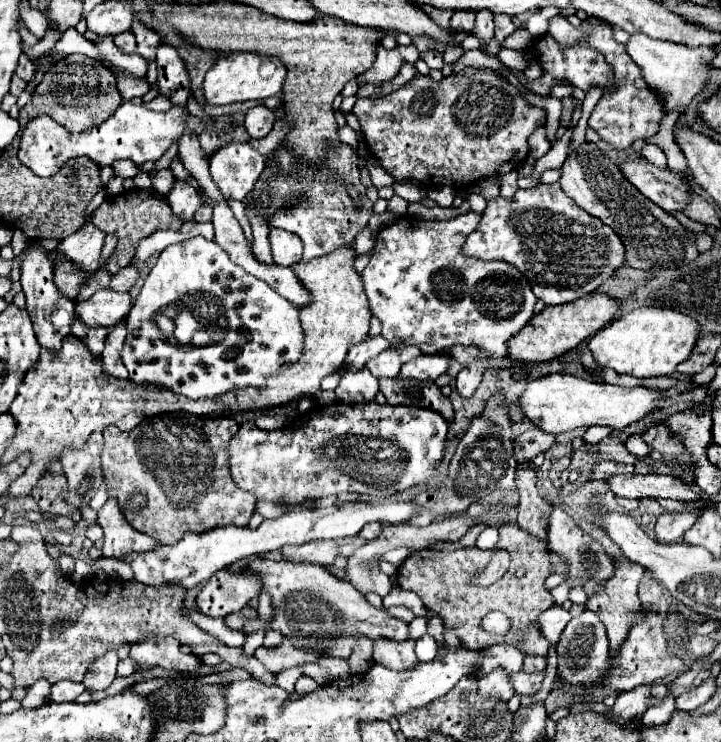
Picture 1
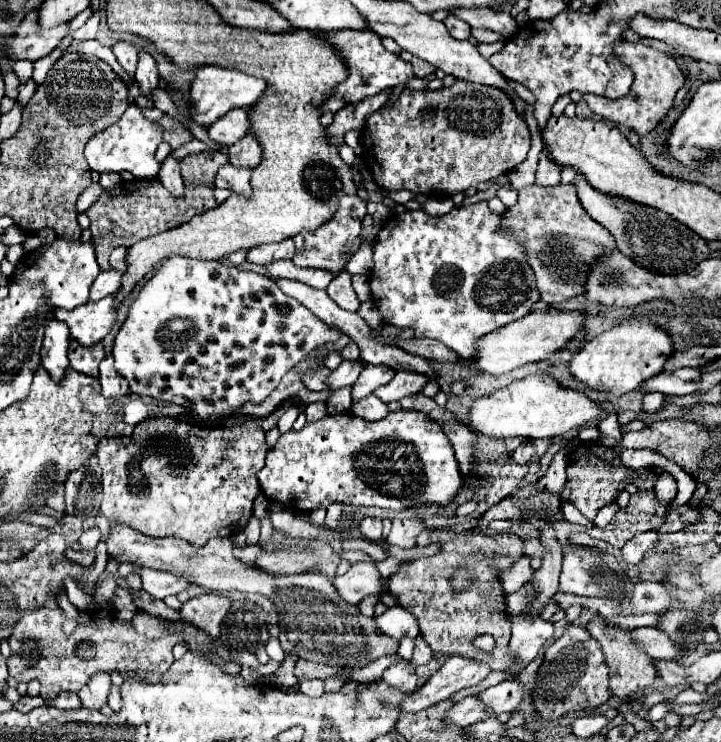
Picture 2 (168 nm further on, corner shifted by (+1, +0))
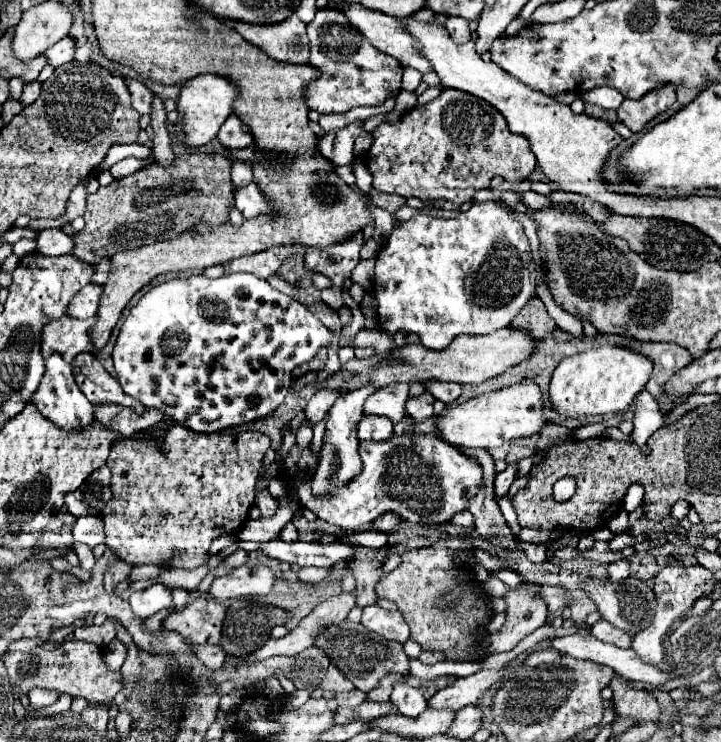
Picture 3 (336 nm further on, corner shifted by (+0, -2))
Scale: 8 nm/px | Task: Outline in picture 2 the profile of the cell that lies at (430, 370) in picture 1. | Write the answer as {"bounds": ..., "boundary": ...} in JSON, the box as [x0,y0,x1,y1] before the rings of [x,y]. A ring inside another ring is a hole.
{"bounds":[374,372,428,402],"boundary":[[[396,372],[394,380],[374,390],[374,394],[382,402],[392,402],[392,400],[400,400],[410,394],[418,394],[426,382],[428,382],[426,376],[418,376],[418,372]]]}

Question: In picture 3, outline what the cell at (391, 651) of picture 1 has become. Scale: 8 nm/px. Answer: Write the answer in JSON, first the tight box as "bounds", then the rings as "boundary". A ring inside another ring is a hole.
{"bounds":[391,682,427,718],"boundary":[[[407,682],[397,684],[393,688],[391,694],[391,702],[397,706],[397,710],[409,718],[417,718],[419,714],[423,714],[423,710],[427,708],[427,700],[423,698],[419,688],[411,688]]]}

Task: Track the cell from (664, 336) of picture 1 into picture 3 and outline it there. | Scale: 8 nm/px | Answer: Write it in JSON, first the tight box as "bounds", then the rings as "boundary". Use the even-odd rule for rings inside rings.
{"bounds":[549,346,653,418],"boundary":[[[599,346],[559,362],[549,382],[549,402],[565,418],[583,418],[595,414],[617,414],[631,406],[633,398],[645,388],[653,370],[647,356],[635,354],[623,346]]]}

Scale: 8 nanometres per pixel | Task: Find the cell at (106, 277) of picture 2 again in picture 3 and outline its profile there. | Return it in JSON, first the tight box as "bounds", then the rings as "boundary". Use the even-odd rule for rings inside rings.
{"bounds":[67,284,103,318],"boundary":[[[99,284],[83,286],[83,290],[79,290],[79,294],[75,294],[75,298],[71,300],[67,314],[71,314],[73,318],[93,318],[99,308],[101,290],[103,290],[103,286],[99,286]]]}

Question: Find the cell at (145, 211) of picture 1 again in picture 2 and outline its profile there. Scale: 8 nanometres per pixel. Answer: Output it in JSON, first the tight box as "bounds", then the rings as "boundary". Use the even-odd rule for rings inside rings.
{"bounds":[86,152,228,270],"boundary":[[[198,152],[188,154],[182,160],[182,176],[186,184],[186,194],[182,198],[172,196],[170,192],[162,190],[160,182],[156,180],[134,180],[124,182],[116,190],[104,190],[102,196],[86,210],[90,218],[90,230],[92,240],[96,244],[96,256],[102,270],[108,270],[108,256],[116,246],[130,246],[138,240],[156,236],[160,232],[172,230],[188,222],[192,216],[200,212],[208,212],[216,206],[212,188],[214,188],[214,176],[222,164],[228,162],[228,156],[224,152]]]}

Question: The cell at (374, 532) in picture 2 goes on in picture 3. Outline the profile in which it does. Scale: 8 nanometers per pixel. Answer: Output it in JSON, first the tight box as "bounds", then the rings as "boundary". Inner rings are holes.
{"bounds":[373,514,401,532],"boundary":[[[383,514],[373,522],[373,528],[379,532],[393,532],[401,524],[397,514]]]}

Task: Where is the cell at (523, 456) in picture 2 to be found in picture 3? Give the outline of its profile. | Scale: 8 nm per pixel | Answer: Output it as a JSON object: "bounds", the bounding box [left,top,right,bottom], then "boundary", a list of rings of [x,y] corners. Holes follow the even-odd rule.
{"bounds":[495,464,515,500],"boundary":[[[509,464],[507,470],[503,470],[495,476],[495,496],[497,496],[497,500],[503,498],[509,492],[509,486],[513,484],[513,480],[515,480],[515,464]]]}

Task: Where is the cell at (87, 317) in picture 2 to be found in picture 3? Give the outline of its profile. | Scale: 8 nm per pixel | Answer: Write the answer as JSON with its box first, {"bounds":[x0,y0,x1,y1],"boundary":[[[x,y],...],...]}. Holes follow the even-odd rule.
{"bounds":[41,316,97,362],"boundary":[[[63,316],[59,320],[49,322],[43,328],[43,338],[41,338],[43,358],[51,354],[61,354],[65,362],[71,362],[77,354],[93,350],[89,328],[95,324],[95,320],[97,318],[77,320],[71,316]]]}

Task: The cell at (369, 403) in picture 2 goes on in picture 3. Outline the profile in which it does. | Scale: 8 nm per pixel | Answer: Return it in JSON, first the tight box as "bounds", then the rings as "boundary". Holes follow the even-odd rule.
{"bounds":[359,416,393,440],"boundary":[[[367,416],[359,422],[359,440],[387,440],[393,436],[393,426],[383,416]]]}

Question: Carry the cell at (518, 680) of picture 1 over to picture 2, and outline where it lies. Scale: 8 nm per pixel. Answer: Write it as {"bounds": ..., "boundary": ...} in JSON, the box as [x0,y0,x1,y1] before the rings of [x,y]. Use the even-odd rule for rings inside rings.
{"bounds":[480,680,526,716],"boundary":[[[506,680],[506,682],[500,682],[500,684],[484,690],[480,694],[480,698],[494,710],[494,716],[496,716],[502,712],[514,712],[522,702],[524,692],[526,692],[526,686],[522,682]]]}

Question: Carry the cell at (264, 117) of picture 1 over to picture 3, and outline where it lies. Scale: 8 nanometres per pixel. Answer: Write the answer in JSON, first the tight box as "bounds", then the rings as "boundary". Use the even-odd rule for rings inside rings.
{"bounds":[231,162,253,188],"boundary":[[[235,162],[233,164],[233,170],[231,170],[231,182],[233,182],[233,188],[239,188],[239,186],[247,186],[253,182],[253,170],[251,170],[251,164],[249,162]]]}

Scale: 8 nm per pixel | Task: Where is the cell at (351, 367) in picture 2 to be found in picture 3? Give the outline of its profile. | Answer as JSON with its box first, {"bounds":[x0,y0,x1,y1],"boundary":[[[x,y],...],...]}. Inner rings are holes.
{"bounds":[303,390,339,426],"boundary":[[[319,390],[319,392],[315,392],[313,398],[307,402],[307,406],[303,410],[305,412],[303,422],[307,422],[309,426],[319,424],[325,418],[331,404],[337,400],[337,396],[339,396],[337,390]]]}

